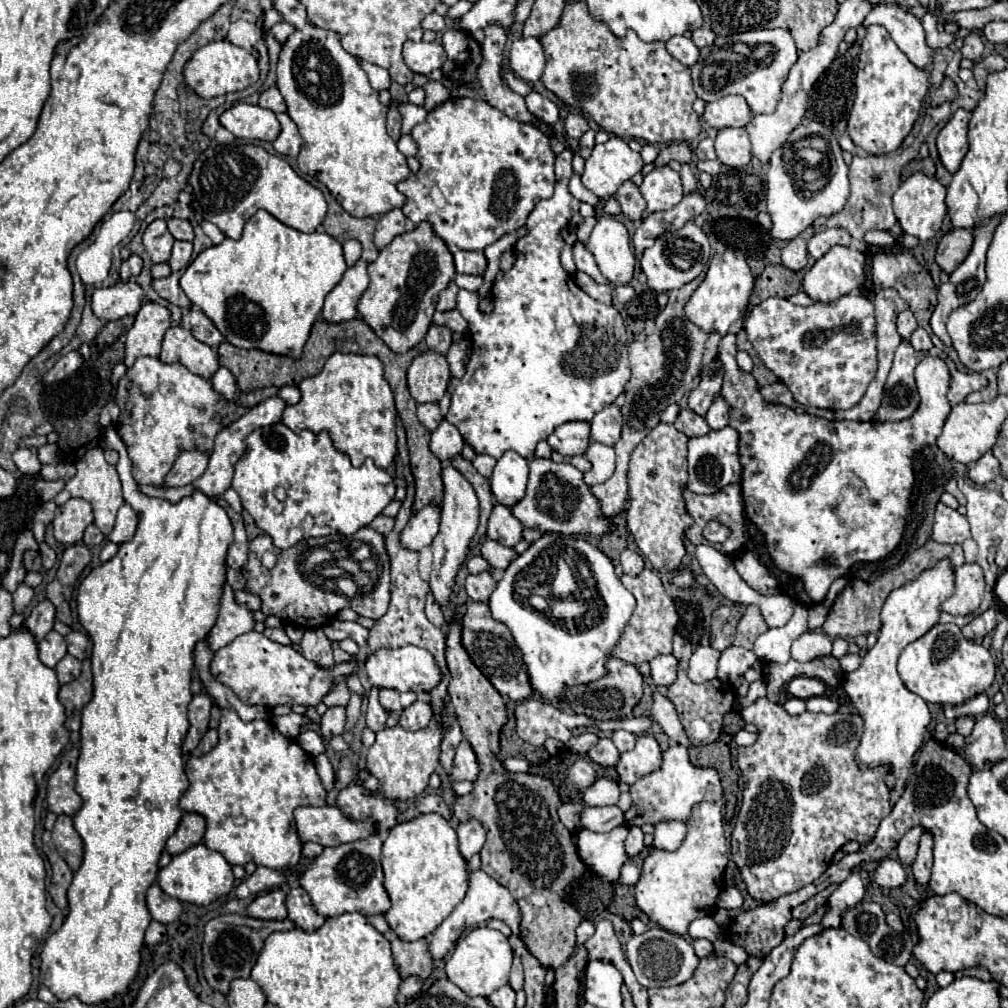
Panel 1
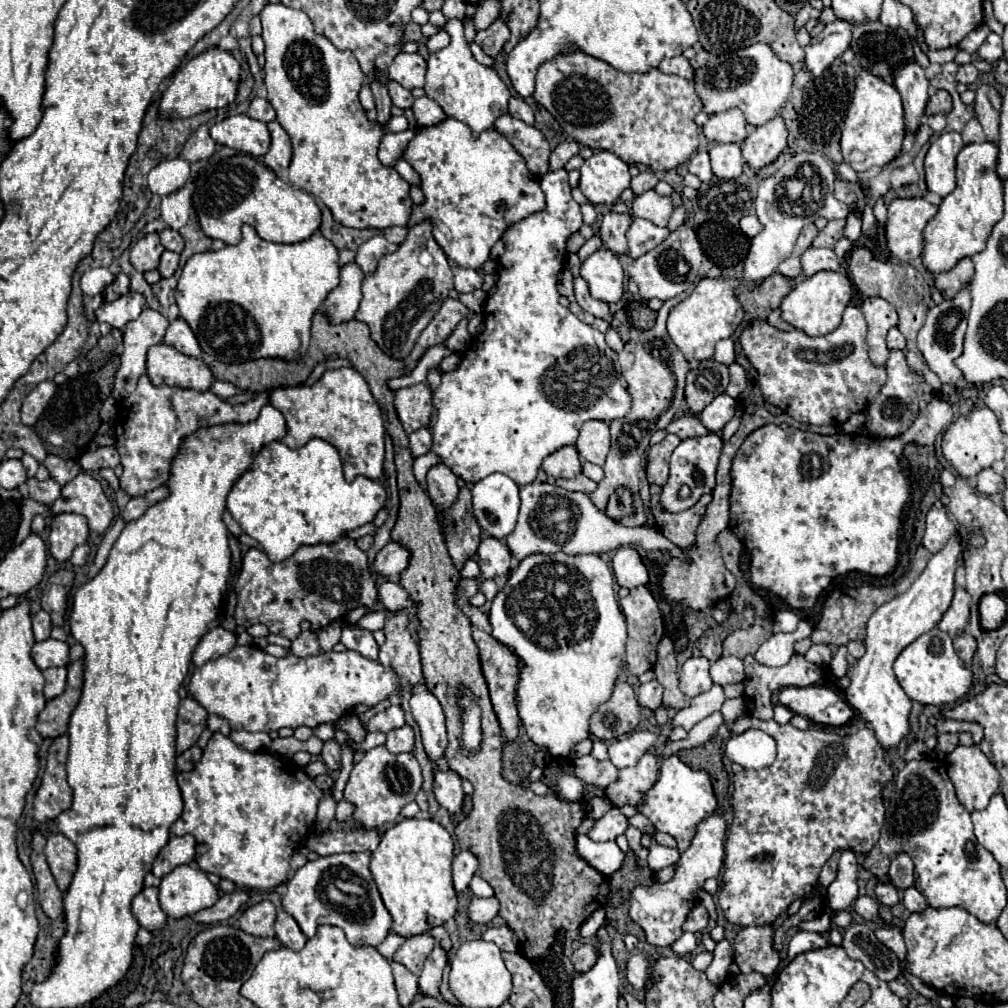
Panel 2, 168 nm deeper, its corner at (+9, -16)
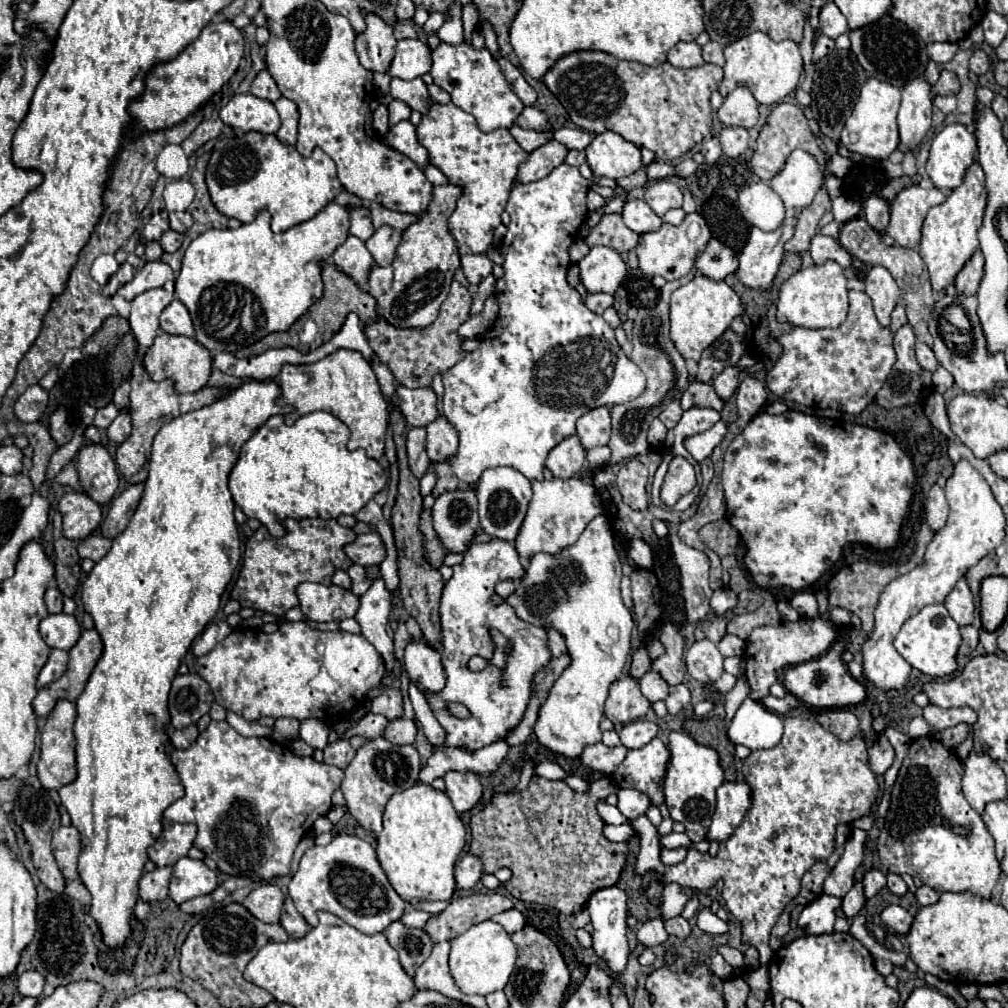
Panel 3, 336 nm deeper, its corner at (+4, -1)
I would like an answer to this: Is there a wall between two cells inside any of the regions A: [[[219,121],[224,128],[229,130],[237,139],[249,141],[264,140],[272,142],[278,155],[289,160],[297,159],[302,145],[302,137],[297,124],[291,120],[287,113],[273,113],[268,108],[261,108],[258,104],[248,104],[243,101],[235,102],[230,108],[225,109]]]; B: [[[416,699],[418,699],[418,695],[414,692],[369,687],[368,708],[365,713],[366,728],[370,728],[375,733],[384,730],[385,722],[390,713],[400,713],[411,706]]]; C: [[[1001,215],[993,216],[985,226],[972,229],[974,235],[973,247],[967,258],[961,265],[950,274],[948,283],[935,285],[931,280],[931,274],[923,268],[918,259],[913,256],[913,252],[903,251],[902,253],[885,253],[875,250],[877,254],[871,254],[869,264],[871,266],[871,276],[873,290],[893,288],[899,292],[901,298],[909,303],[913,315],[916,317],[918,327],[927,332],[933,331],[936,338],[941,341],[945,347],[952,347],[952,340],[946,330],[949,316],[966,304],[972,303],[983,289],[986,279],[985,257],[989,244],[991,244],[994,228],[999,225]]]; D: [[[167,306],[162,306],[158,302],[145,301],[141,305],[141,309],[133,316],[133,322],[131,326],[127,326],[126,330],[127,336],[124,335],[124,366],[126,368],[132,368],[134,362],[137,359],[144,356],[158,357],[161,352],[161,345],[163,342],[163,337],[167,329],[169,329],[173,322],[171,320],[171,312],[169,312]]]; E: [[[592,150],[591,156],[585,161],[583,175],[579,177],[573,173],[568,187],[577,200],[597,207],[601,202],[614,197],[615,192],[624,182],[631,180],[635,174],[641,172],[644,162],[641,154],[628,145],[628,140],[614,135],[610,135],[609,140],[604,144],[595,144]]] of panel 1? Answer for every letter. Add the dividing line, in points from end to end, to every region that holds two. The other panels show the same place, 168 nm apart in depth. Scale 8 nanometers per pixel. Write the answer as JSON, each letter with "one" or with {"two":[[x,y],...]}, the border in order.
{"A":{"two":[[276,113],[275,116],[280,125],[280,131],[273,142]]},"B":{"two":[[379,689],[378,701],[389,713]]},"C":{"two":[[938,285],[936,303],[928,319],[931,329]]},"D":"one","E":{"two":[[580,176],[581,182],[601,201]]}}

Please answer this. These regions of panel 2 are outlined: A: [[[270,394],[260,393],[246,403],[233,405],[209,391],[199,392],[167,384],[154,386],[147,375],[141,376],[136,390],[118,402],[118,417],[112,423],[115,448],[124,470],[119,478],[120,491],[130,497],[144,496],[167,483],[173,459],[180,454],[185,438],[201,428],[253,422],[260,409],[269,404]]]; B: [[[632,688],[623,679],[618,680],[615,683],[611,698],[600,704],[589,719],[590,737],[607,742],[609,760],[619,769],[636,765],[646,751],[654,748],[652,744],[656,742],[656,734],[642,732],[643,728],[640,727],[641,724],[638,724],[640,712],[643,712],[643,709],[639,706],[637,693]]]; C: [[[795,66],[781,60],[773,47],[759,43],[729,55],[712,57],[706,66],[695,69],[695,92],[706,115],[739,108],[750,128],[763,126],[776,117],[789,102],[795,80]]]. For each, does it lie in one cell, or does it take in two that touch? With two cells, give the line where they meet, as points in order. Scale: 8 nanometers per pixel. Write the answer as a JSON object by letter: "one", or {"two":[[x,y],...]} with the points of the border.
{"A":"one","B":{"two":[[640,727],[623,736],[607,742]]},"C":"one"}

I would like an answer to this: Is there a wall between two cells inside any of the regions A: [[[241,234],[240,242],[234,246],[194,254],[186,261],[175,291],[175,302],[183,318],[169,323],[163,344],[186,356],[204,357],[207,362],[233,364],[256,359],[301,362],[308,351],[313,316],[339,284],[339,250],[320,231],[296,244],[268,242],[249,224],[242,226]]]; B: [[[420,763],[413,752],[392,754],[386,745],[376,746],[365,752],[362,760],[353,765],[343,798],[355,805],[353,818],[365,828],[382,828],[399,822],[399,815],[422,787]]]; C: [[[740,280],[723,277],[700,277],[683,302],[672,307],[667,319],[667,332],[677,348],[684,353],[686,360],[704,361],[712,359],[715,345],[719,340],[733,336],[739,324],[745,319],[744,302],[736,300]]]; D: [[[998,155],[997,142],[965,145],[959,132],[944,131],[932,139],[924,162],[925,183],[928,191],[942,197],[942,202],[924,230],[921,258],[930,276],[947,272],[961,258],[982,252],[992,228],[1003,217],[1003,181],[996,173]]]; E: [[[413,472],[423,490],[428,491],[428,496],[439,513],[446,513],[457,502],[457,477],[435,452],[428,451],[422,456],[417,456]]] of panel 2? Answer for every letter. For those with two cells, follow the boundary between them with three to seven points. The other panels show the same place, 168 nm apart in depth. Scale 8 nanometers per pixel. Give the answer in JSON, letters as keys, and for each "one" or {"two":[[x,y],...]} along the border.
{"A":{"two":[[182,319],[188,324],[195,335],[204,356]]},"B":"one","C":"one","D":{"two":[[965,145],[957,152],[955,157],[955,185],[942,199]]},"E":{"two":[[441,463],[437,463],[427,470],[425,475],[427,489]]}}

